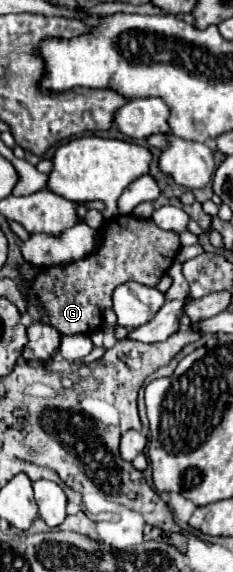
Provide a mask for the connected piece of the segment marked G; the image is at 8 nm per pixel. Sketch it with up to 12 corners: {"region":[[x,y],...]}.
{"region":[[152,218],[104,220],[98,246],[16,280],[28,314],[94,334],[126,282],[156,286],[180,236]]}

